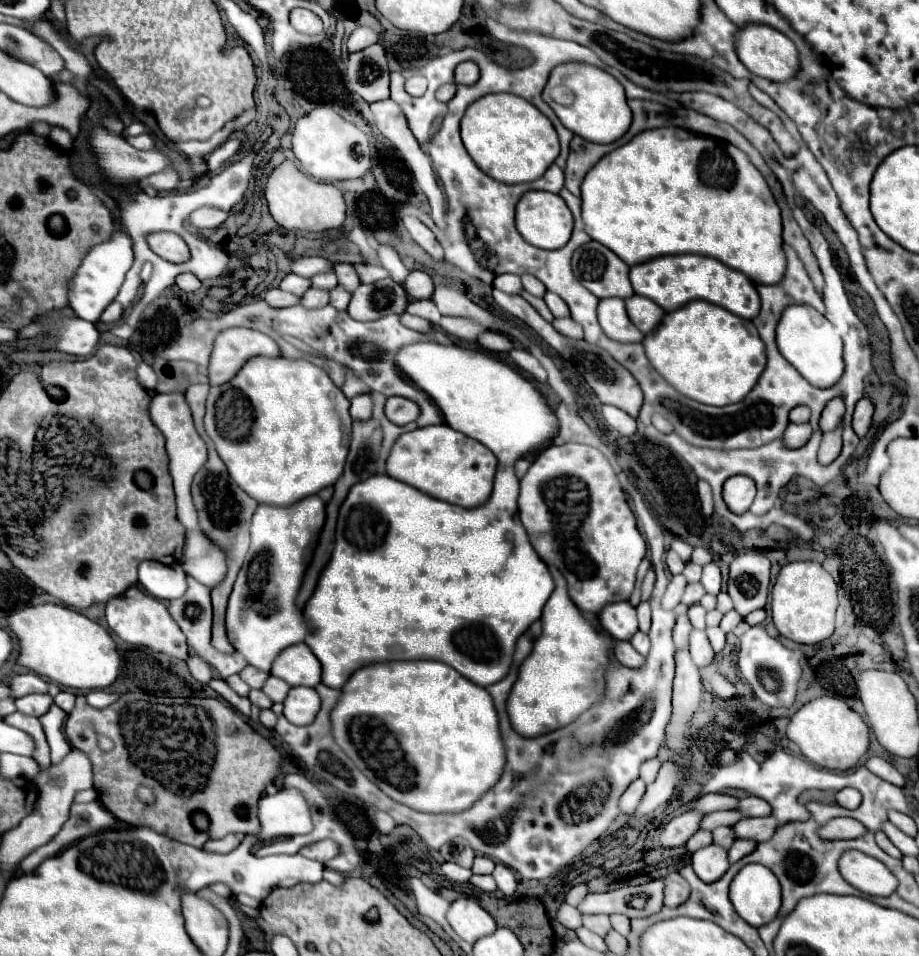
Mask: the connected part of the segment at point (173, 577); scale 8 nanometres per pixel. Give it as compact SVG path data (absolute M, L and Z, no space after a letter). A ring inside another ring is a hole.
M142 561L138 567L140 585L156 599L178 599L186 591L186 573L180 565Z

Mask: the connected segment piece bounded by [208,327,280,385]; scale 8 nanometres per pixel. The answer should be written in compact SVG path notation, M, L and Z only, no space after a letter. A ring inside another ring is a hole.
M244 327L224 329L216 335L208 363L210 385L228 383L238 369L254 355L276 357L280 355L278 345L264 333Z

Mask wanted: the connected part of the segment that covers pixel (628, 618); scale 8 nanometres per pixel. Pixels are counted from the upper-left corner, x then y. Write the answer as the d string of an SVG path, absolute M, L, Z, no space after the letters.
M610 603L600 611L598 615L600 625L614 637L614 639L624 639L630 641L632 635L638 631L638 621L636 621L636 609L628 603Z

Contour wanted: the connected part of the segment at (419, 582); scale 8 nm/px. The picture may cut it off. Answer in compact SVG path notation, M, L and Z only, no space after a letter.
M424 341L424 343L404 345L400 351L396 351L394 363L420 391L428 393L428 397L436 403L436 407L444 415L444 421L452 429L480 441L484 447L488 447L496 455L498 467L496 467L496 477L494 477L494 491L482 507L462 509L458 505L450 505L446 501L434 499L434 497L430 497L402 481L396 481L388 475L372 475L364 483L356 483L356 487L352 487L352 491L348 493L346 501L340 507L332 557L326 563L326 567L322 569L316 589L304 607L304 621L308 623L308 639L304 639L304 643L310 645L310 651L322 663L322 683L332 689L340 689L358 667L364 667L370 663L380 663L380 661L410 661L410 659L436 659L436 661L448 663L450 667L454 667L460 675L464 675L472 683L476 683L480 687L488 687L488 685L500 681L508 673L516 639L540 617L542 607L554 589L554 581L548 573L546 563L536 555L536 551L530 545L530 539L518 519L518 503L516 503L518 477L514 473L514 463L518 459L526 457L528 453L538 453L540 449L546 449L548 445L552 445L554 437L558 435L558 417L556 417L556 411L548 405L546 397L534 387L532 381L528 381L516 367L512 367L496 357L490 357L490 353L484 349L470 349L470 347L460 347L460 345L440 345L440 343Z

